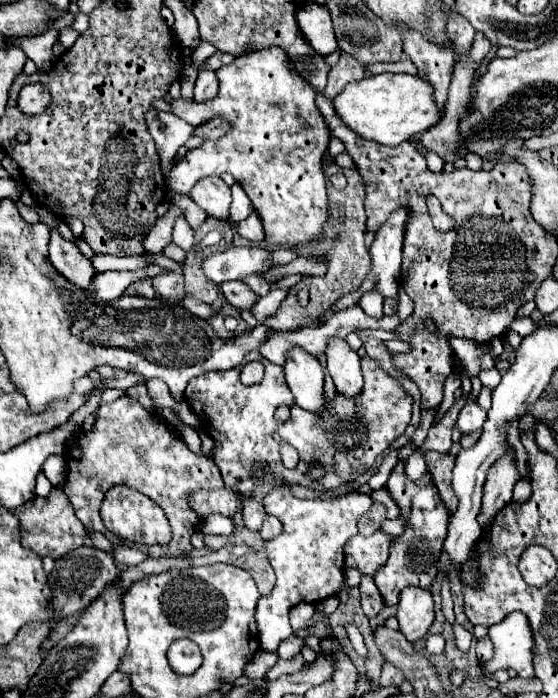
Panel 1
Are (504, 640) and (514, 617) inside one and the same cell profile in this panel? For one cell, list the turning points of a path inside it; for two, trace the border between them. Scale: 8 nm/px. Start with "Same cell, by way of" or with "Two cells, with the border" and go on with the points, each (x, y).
Same cell, by way of (507, 629)

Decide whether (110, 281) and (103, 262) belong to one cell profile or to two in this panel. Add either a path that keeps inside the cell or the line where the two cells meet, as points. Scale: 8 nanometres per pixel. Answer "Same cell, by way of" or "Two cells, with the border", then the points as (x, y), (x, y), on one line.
Two cells, with the border (98, 273), (108, 271), (130, 271), (130, 269), (137, 269), (138, 267), (142, 268), (150, 264)

